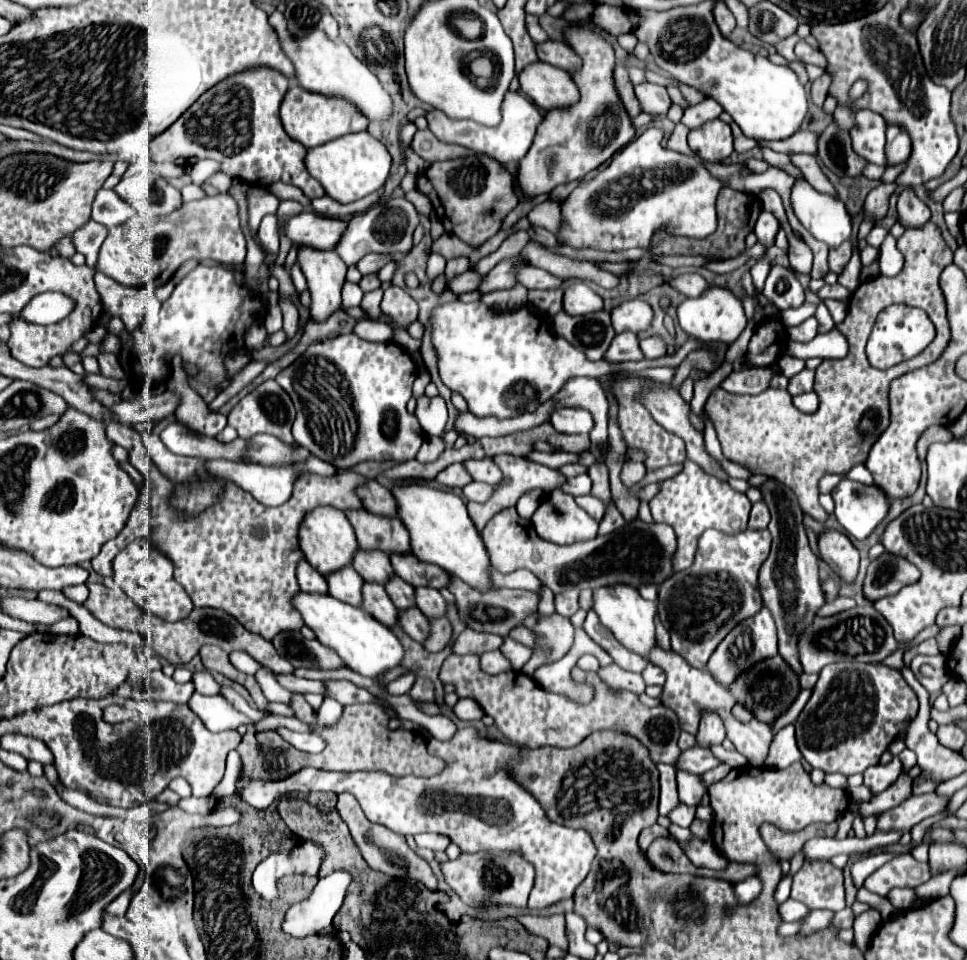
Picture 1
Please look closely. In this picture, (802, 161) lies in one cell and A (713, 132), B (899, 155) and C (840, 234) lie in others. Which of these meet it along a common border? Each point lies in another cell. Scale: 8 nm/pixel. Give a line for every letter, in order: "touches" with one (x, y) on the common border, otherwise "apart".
A: apart
B: apart
C: touches (818, 189)

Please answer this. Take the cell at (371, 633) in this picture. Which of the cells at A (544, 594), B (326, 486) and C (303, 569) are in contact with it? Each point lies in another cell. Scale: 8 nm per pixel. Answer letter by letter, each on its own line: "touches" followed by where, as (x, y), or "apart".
A: apart
B: touches (294, 608)
C: touches (313, 592)

